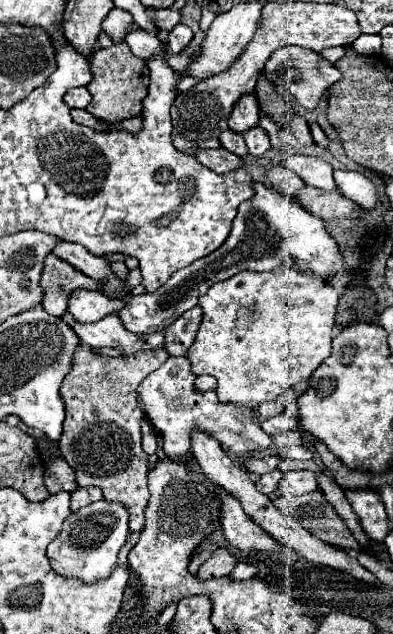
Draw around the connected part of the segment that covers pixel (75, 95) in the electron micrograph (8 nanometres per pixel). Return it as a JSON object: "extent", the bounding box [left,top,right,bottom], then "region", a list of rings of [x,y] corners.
{"extent":[65,87,91,109],"region":[[[77,87],[65,93],[65,103],[69,107],[77,107],[77,109],[85,109],[91,103],[91,93],[87,91],[87,87]]]}

